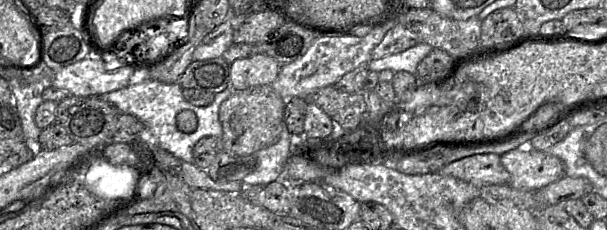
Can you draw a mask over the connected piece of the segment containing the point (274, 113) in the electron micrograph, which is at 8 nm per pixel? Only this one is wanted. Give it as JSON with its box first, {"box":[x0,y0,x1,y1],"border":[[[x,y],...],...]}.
{"box":[219,85,285,156],"border":[[[271,85],[237,90],[219,108],[223,150],[238,156],[250,155],[274,144],[283,130],[285,100]]]}

